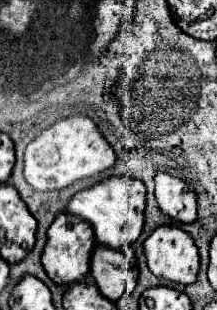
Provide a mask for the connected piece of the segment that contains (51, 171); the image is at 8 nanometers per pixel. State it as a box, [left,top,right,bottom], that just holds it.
[24,116,116,192]

